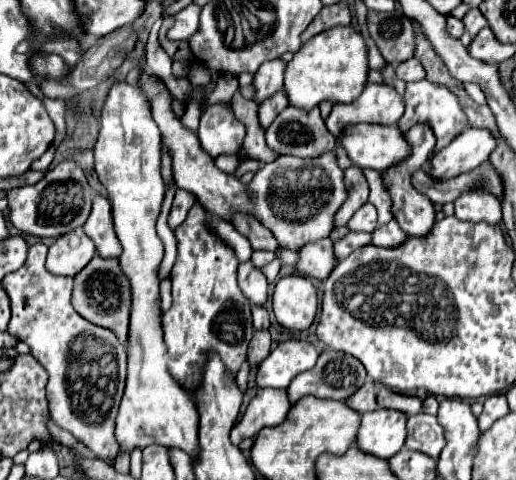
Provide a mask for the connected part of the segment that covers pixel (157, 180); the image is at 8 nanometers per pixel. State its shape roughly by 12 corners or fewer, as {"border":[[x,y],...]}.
{"border":[[113,83],[95,173],[133,297],[119,453],[199,451],[169,373],[155,233],[165,183],[145,91]]}

